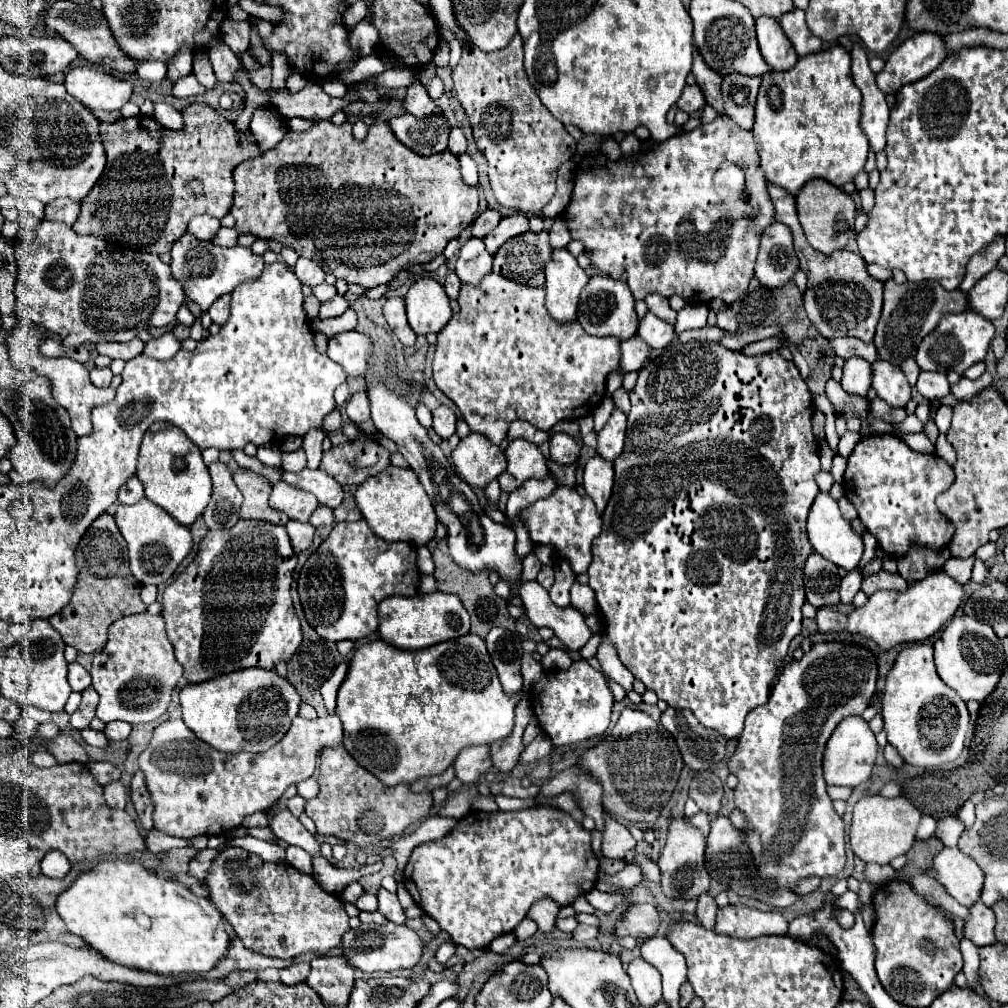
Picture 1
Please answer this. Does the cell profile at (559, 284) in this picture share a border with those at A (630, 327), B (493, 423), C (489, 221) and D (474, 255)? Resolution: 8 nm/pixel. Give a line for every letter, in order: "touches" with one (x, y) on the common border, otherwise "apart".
A: touches (578, 299)
B: touches (549, 312)
C: apart
D: apart

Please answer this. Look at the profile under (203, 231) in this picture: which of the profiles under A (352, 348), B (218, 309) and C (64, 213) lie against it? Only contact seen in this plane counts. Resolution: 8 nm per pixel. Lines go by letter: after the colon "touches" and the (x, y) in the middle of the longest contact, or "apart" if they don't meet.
A: apart
B: apart
C: apart

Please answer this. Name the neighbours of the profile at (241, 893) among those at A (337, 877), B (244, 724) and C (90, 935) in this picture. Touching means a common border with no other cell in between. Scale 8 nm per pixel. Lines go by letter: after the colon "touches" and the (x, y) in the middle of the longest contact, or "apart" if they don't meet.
A: touches (324, 888)
B: apart
C: touches (219, 911)

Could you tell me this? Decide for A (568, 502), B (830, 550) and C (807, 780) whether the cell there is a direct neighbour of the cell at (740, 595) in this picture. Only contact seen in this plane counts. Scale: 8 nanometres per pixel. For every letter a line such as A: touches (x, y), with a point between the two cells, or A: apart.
A: touches (593, 541)
B: touches (806, 523)
C: touches (757, 706)

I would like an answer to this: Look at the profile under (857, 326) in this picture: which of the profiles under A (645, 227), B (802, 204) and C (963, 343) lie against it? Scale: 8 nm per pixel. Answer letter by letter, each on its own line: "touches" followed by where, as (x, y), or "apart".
A: touches (771, 200)
B: touches (805, 235)
C: apart

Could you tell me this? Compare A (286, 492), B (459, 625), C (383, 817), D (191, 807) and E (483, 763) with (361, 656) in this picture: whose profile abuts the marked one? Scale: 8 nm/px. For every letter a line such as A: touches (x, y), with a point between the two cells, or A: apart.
A: apart
B: touches (423, 647)
C: touches (370, 772)
D: touches (341, 727)
E: touches (468, 746)

